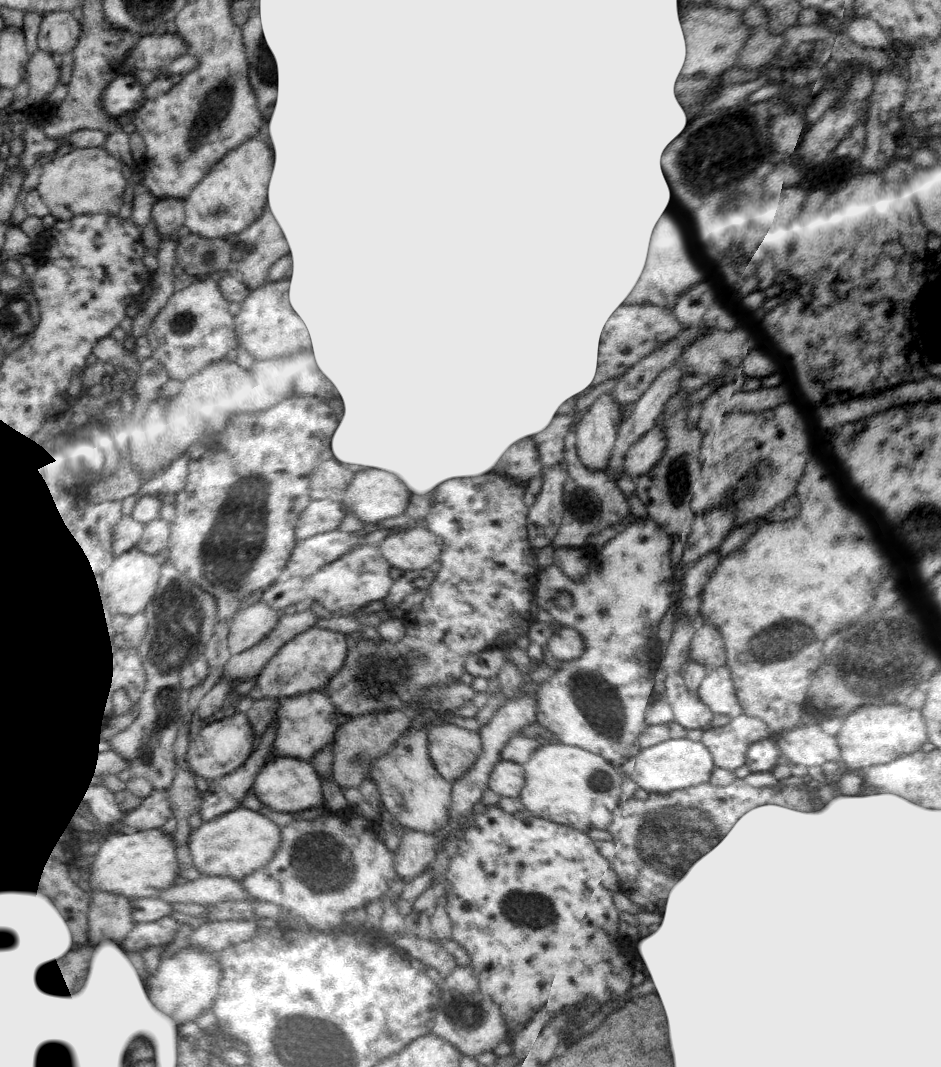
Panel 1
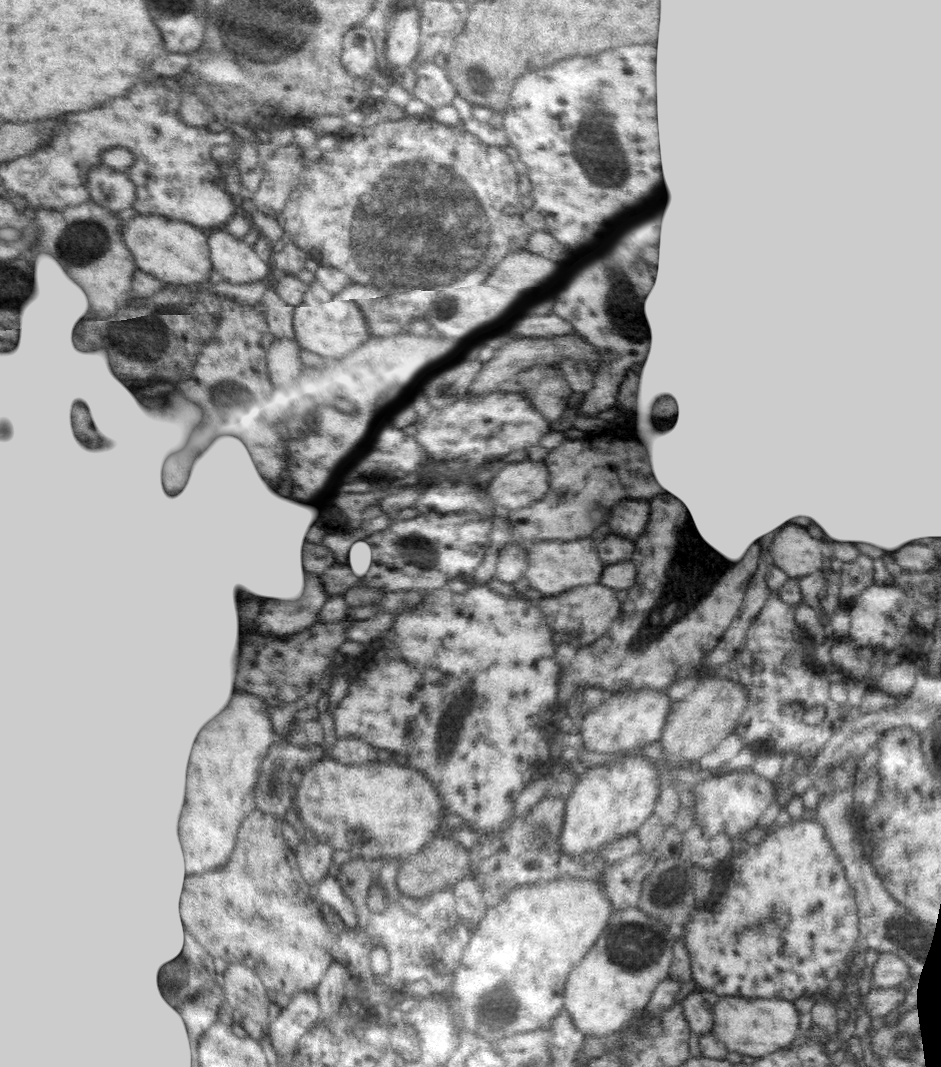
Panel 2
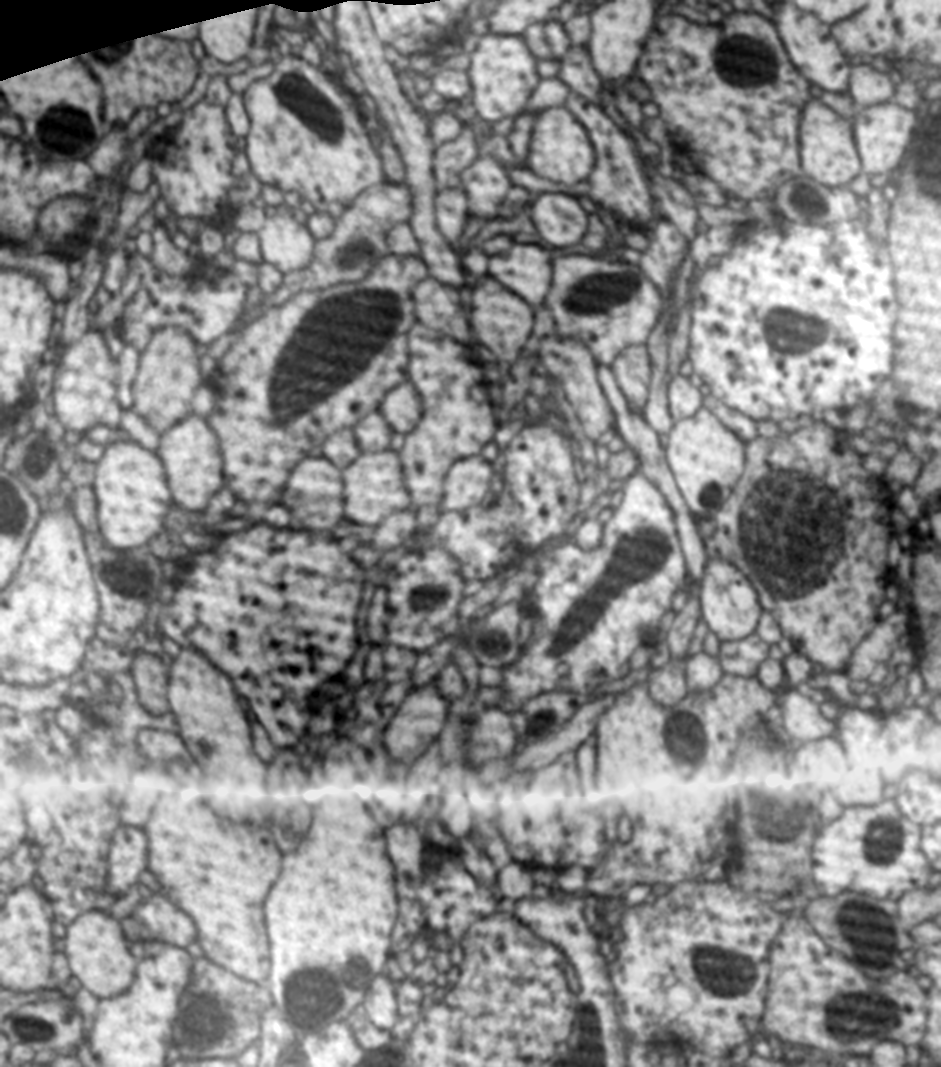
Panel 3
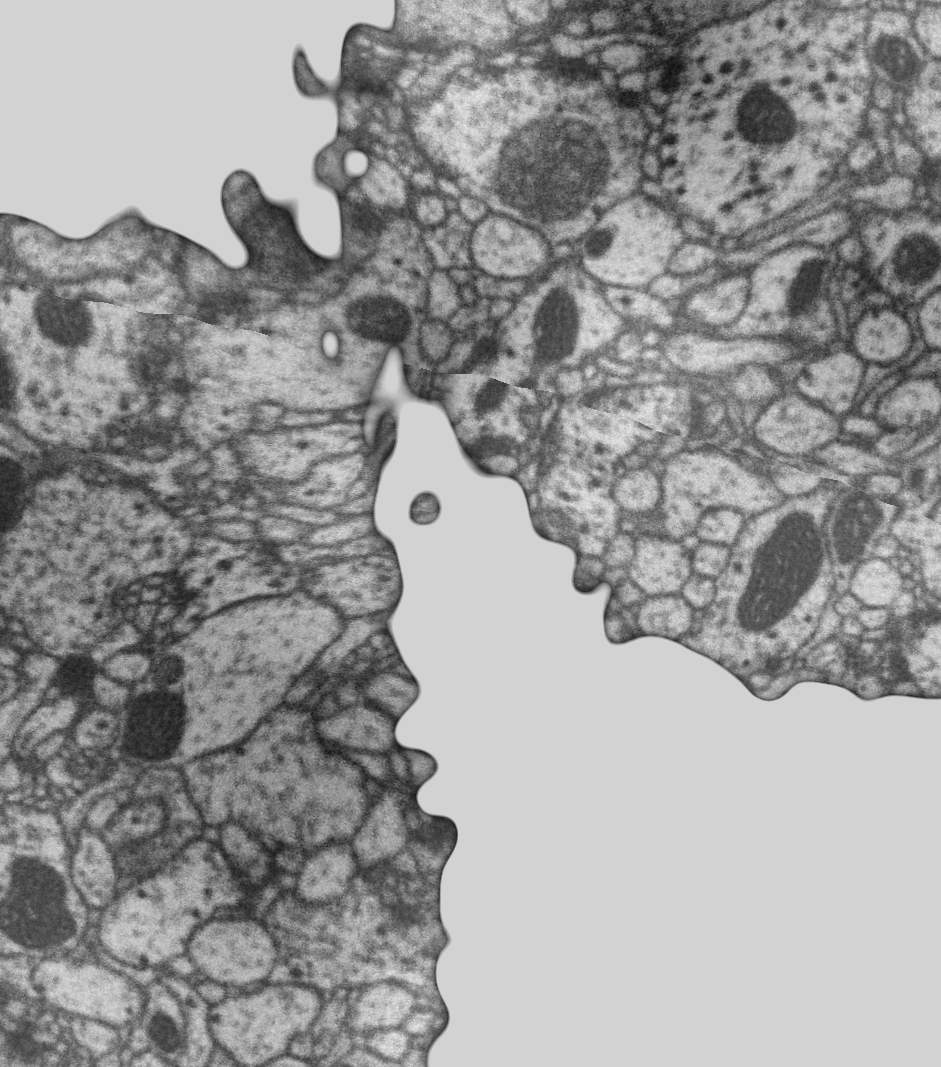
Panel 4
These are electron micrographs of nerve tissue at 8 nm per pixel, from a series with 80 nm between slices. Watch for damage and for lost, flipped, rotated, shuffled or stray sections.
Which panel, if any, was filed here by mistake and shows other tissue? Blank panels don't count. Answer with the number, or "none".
none

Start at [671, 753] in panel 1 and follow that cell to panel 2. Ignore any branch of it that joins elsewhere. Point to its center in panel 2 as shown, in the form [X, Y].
[326, 323]

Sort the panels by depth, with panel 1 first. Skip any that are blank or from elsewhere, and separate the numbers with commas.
1, 4, 3, 2

